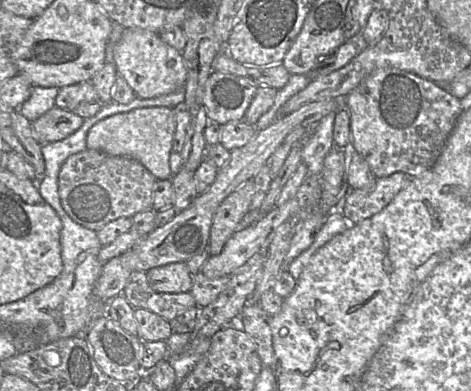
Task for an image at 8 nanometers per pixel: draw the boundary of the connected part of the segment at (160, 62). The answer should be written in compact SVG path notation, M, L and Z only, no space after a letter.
M140 28L124 30L114 46L114 65L136 97L143 99L167 95L185 88L188 77L182 52L166 44L161 34Z

